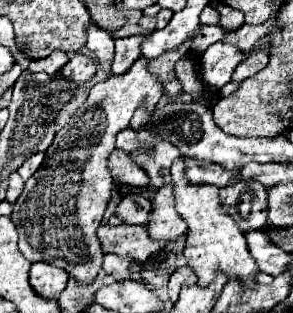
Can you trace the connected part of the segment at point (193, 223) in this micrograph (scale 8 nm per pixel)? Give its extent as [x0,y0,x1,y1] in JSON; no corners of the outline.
[171,158,259,286]

